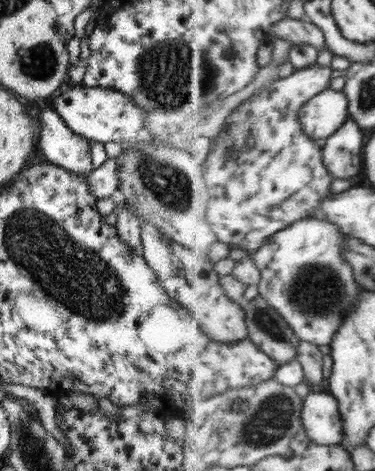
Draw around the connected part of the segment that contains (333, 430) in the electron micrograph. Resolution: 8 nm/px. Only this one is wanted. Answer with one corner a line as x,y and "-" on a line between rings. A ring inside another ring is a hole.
313,392
305,399
304,426
307,426
309,436
322,445
343,444
347,421
340,410
339,399
331,392

